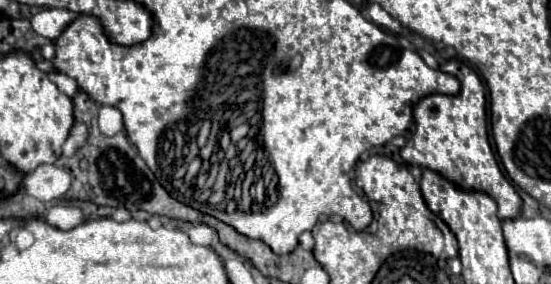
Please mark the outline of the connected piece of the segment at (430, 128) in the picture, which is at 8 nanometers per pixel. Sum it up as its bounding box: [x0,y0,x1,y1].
[401,59,521,219]

